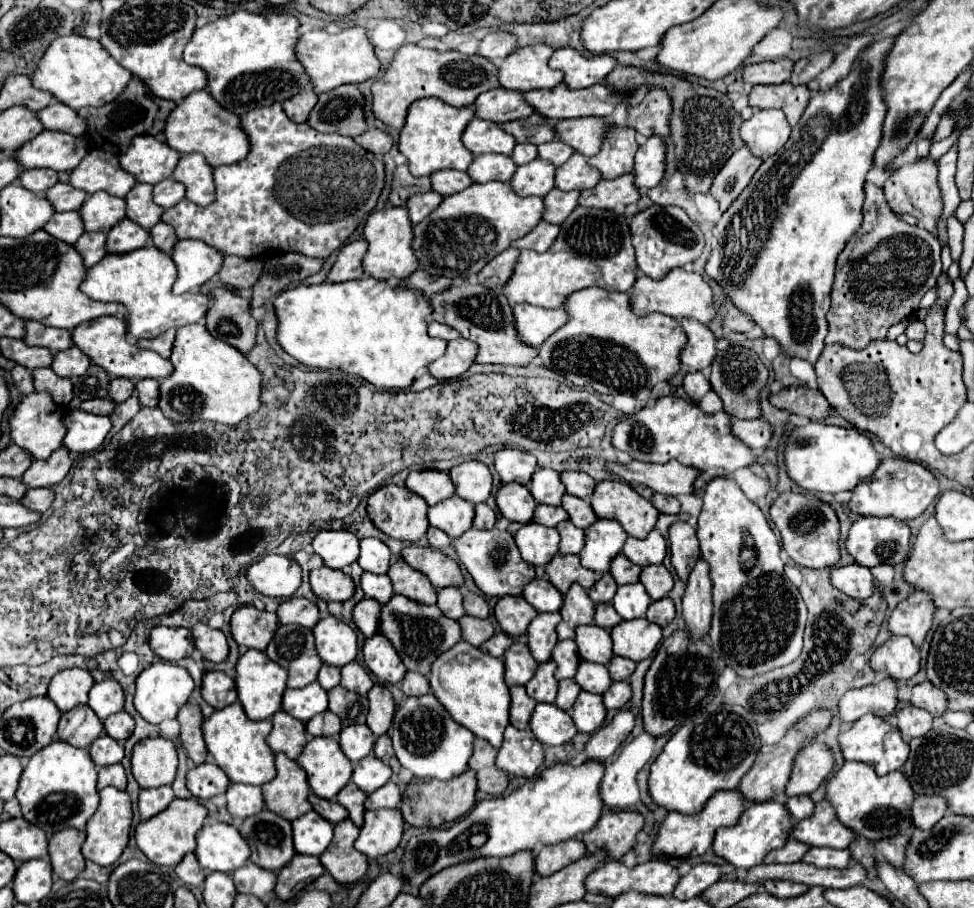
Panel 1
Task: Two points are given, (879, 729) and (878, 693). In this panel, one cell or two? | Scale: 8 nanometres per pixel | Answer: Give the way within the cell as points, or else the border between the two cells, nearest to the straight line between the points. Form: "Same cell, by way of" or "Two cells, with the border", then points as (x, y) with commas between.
Two cells, with the border (842, 729), (849, 728), (860, 717), (867, 714), (885, 718)

